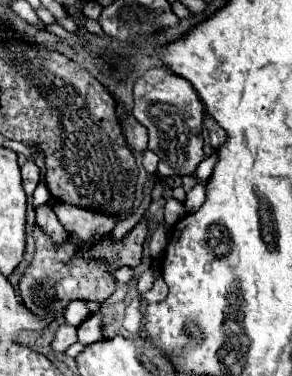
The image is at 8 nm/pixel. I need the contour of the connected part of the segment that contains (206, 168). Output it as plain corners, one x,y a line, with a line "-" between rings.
212,154
210,158
206,158
206,160
202,160
202,162
198,164
194,178
196,178
198,182
206,182
206,178
208,178
208,176
212,174
212,170
214,170
214,164
216,164
216,154

